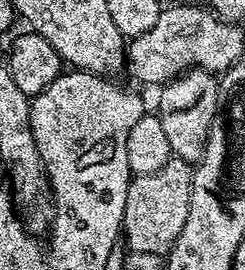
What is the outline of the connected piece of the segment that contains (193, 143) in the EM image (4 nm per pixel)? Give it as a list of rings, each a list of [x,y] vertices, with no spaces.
[[[190,69],[160,88],[161,96],[157,99],[155,111],[167,137],[170,152],[176,158],[196,161],[205,151],[209,127],[217,115],[217,84],[218,80],[210,72]]]

